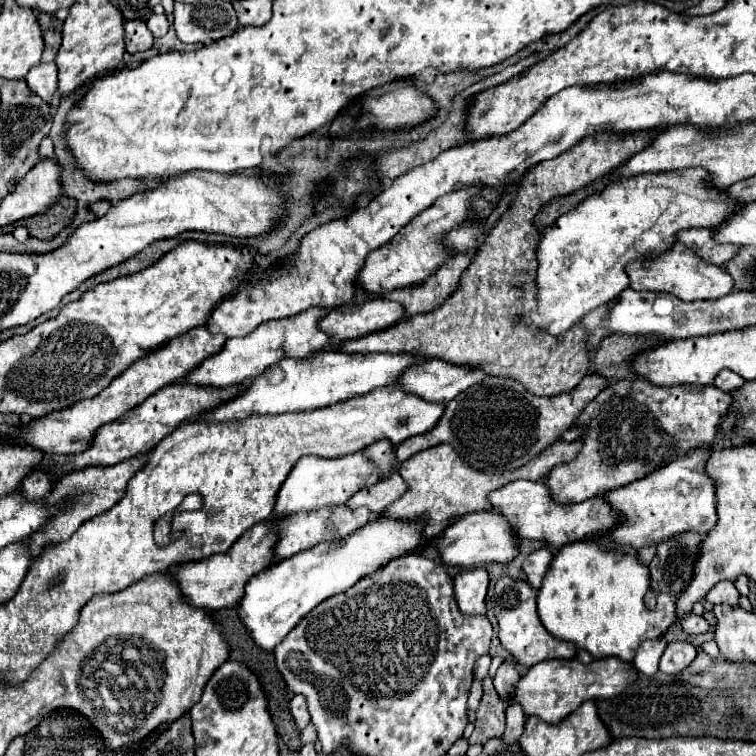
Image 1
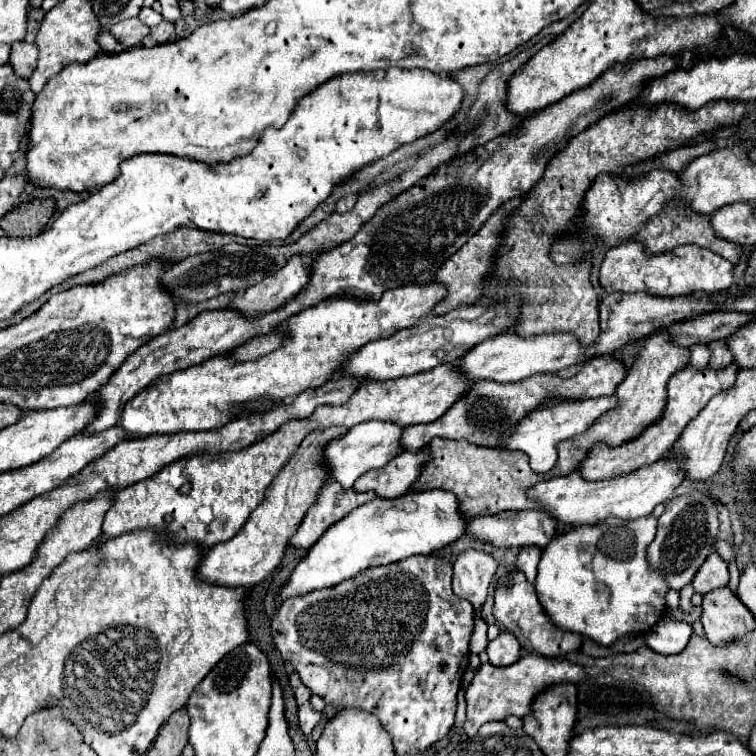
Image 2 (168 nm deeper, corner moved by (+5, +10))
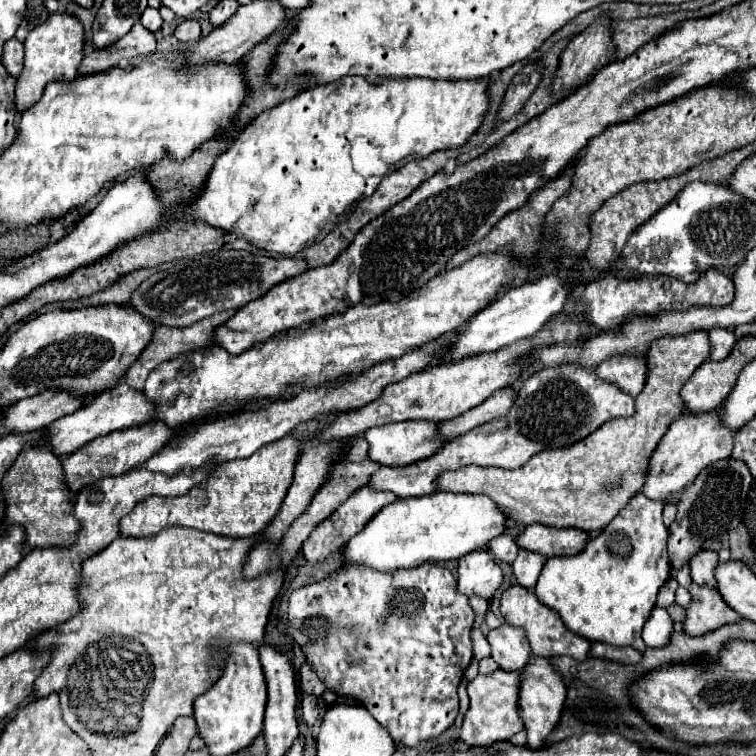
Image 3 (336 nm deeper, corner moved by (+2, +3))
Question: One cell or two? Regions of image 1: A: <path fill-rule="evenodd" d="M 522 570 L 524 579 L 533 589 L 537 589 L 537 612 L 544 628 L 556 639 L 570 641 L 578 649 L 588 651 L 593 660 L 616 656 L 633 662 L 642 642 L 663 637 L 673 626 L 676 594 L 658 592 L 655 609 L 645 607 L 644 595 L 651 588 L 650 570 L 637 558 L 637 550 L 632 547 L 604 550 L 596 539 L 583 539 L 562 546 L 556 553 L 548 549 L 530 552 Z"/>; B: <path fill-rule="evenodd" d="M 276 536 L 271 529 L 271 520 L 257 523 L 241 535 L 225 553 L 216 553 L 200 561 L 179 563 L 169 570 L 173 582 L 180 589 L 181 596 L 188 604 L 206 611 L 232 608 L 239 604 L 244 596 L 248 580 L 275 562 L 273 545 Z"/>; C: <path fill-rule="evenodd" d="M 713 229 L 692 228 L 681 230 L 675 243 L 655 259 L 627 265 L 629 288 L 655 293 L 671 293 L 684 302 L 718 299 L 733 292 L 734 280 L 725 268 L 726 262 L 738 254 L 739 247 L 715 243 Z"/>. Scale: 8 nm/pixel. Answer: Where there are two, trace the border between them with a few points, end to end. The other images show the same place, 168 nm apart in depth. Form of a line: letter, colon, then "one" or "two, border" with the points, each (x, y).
A: two, border (554, 553), (546, 572), (538, 590)
B: one
C: two, border (675, 242), (677, 241), (688, 246), (700, 259), (706, 262), (724, 266)

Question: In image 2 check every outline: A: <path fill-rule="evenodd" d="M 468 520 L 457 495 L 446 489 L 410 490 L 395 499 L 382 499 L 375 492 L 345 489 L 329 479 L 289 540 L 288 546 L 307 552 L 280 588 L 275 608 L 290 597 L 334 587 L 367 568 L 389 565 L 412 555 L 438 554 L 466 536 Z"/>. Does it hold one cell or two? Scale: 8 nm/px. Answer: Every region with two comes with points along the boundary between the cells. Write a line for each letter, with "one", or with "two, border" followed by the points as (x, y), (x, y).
A: two, border (376, 497), (356, 506), (335, 522), (307, 551)

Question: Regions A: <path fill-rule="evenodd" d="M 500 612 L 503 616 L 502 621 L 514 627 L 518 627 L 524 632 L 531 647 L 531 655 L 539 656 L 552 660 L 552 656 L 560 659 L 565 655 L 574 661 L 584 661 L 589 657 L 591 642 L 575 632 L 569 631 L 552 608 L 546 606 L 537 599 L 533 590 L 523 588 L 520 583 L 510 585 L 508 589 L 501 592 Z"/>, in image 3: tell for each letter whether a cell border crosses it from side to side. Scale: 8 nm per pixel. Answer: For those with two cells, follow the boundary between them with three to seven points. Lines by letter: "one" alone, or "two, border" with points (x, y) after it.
A: one

